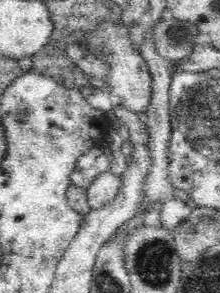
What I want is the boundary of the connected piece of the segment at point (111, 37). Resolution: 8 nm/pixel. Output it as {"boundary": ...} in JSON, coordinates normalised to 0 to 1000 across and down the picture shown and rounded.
{"boundary":[[[468,68],[450,75],[450,102],[423,109],[423,123],[395,137],[414,160],[468,167],[468,212],[495,225],[495,249],[473,280],[514,321],[523,348],[550,355],[595,382],[664,382],[695,341],[695,259],[677,246],[677,222],[645,188],[605,160],[586,133],[586,96],[550,75]]]}

